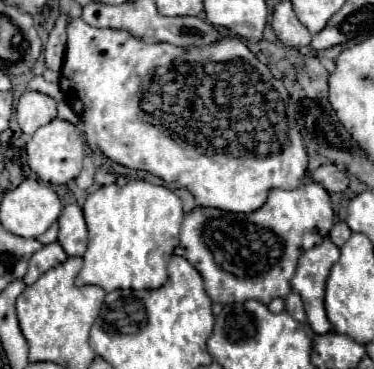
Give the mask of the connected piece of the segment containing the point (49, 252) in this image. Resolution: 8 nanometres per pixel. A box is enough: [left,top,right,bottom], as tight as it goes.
[23,241,67,285]

